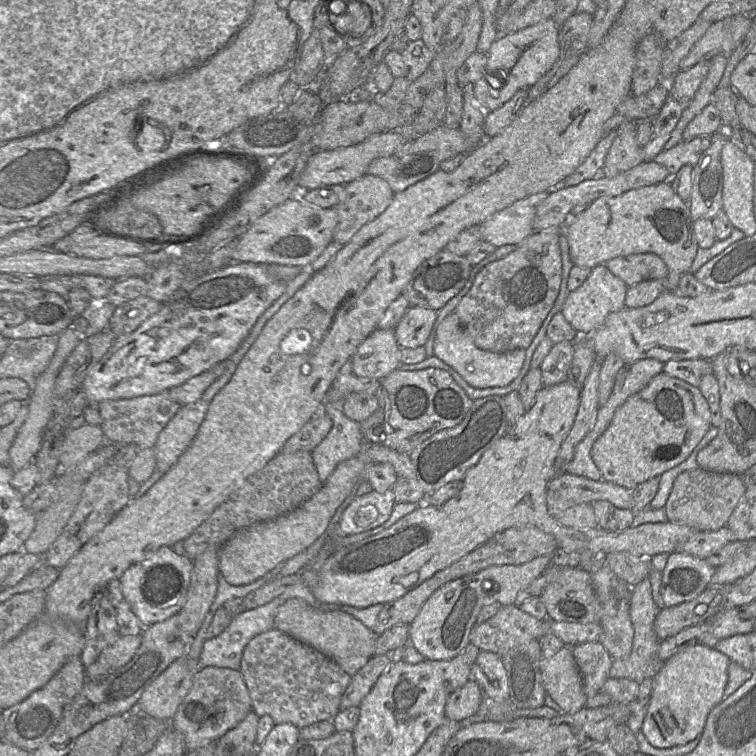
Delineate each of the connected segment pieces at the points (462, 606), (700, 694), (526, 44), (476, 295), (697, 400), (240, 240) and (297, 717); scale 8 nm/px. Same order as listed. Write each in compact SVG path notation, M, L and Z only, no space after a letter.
M542 555L520 565L490 566L452 580L438 588L423 604L409 625L409 644L427 660L450 660L470 643L470 633L485 605L514 605L517 595L551 564L551 555Z
M701 643L686 647L666 660L653 677L653 689L642 733L656 748L684 745L701 736L709 712L724 698L730 659Z
M549 18L516 32L498 36L487 53L488 60L483 76L473 84L474 96L485 112L491 112L501 107L510 100L518 90L533 86L549 71L560 54L558 41L559 31L560 26L552 18Z
M561 228L533 231L517 248L485 266L455 309L463 330L480 349L503 353L526 349L551 310L560 289Z
M664 372L653 377L650 382L639 392L630 396L615 412L611 422L605 431L594 442L591 449L591 457L595 465L600 471L601 480L616 484L626 489L634 489L639 484L646 482L652 478L659 477L664 472L676 467L685 461L696 445L701 441L703 436L708 432L711 427L710 410L707 400L704 398L698 387L692 386L685 381L669 376Z
M299 194L268 210L236 239L232 262L308 266L333 241L337 224L338 215L334 207L307 204Z
M275 628L254 636L248 642L242 653L240 672L249 692L252 710L259 717L269 715L275 724L291 723L299 729L332 720L339 712L342 695L351 681L351 676L335 661Z

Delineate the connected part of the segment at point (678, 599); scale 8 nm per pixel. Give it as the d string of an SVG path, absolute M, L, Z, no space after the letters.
M683 551L668 554L662 570L660 594L664 607L672 607L701 594L710 584L715 568L705 559Z

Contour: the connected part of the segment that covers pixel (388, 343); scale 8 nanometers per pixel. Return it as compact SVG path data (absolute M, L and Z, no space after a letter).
M376 328L352 355L351 372L363 380L381 381L401 364L400 349L394 330Z

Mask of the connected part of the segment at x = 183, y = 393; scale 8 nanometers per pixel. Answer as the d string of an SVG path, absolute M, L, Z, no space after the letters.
M227 359L180 386L169 389L167 391L169 398L182 407L198 404L207 388L226 371L226 364Z

